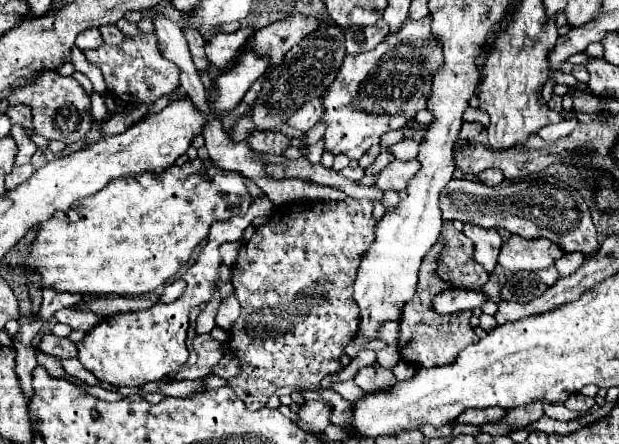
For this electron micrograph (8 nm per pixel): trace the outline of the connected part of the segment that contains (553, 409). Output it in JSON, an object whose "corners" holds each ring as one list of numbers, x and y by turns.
{"corners":[[544,402,544,414,554,418,554,420,576,420,576,418,590,416,592,410,588,410,588,412,572,412,564,404,548,404,548,402]]}

